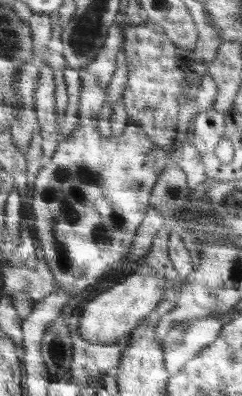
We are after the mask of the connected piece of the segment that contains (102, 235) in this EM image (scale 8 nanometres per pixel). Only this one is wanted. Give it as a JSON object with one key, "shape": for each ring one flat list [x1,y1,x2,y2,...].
{"shape":[[116,22,108,30,107,39,97,56,87,67,79,70,81,90,78,110,78,123,74,133,66,139,60,140,57,149,44,163,38,172,34,184,32,198,32,213,34,213,34,227,36,237,44,249,46,263,50,265,52,275,56,275,56,289,62,289,68,294,80,293,90,283,94,283,104,271,108,271,112,263,122,261,130,253,132,239,146,217,147,207,150,205,151,191,156,180,160,178,164,169,171,163,178,164,187,175,188,187,198,187,208,181,204,171,202,155,195,144,184,138,173,147,163,147,152,143,146,132,137,123,130,125,121,137,102,137,97,130,97,117,105,100,107,87,116,70,117,55,121,53,123,31]]}

